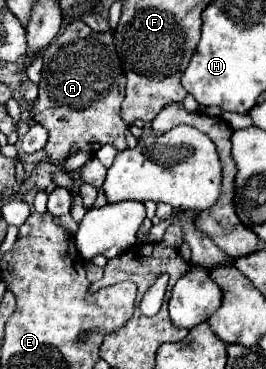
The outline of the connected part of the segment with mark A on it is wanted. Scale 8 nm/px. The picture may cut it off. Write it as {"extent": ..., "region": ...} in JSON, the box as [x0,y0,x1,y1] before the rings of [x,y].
{"extent":[33,18,127,162],"region":[[[75,18],[67,28],[43,50],[43,72],[39,82],[39,96],[33,102],[35,122],[41,124],[49,132],[49,142],[45,146],[47,156],[57,162],[71,156],[71,148],[77,152],[89,152],[91,156],[105,144],[123,150],[125,144],[125,128],[127,124],[121,120],[121,102],[125,96],[125,74],[115,50],[115,40],[111,32],[93,32],[83,20]]]}

